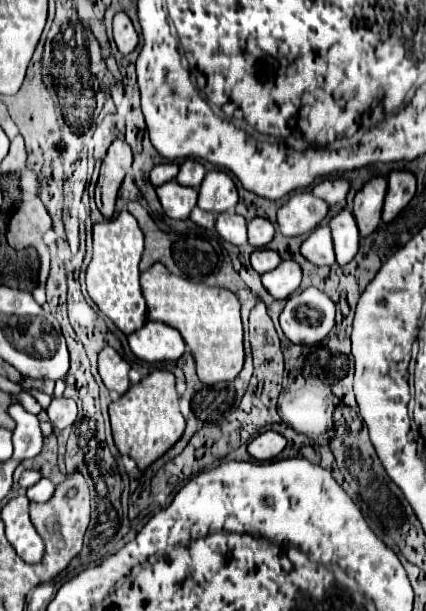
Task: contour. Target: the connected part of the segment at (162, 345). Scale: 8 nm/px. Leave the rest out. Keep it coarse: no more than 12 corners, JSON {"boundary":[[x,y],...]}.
{"boundary":[[146,321],[128,335],[132,353],[148,363],[184,353],[182,335]]}

